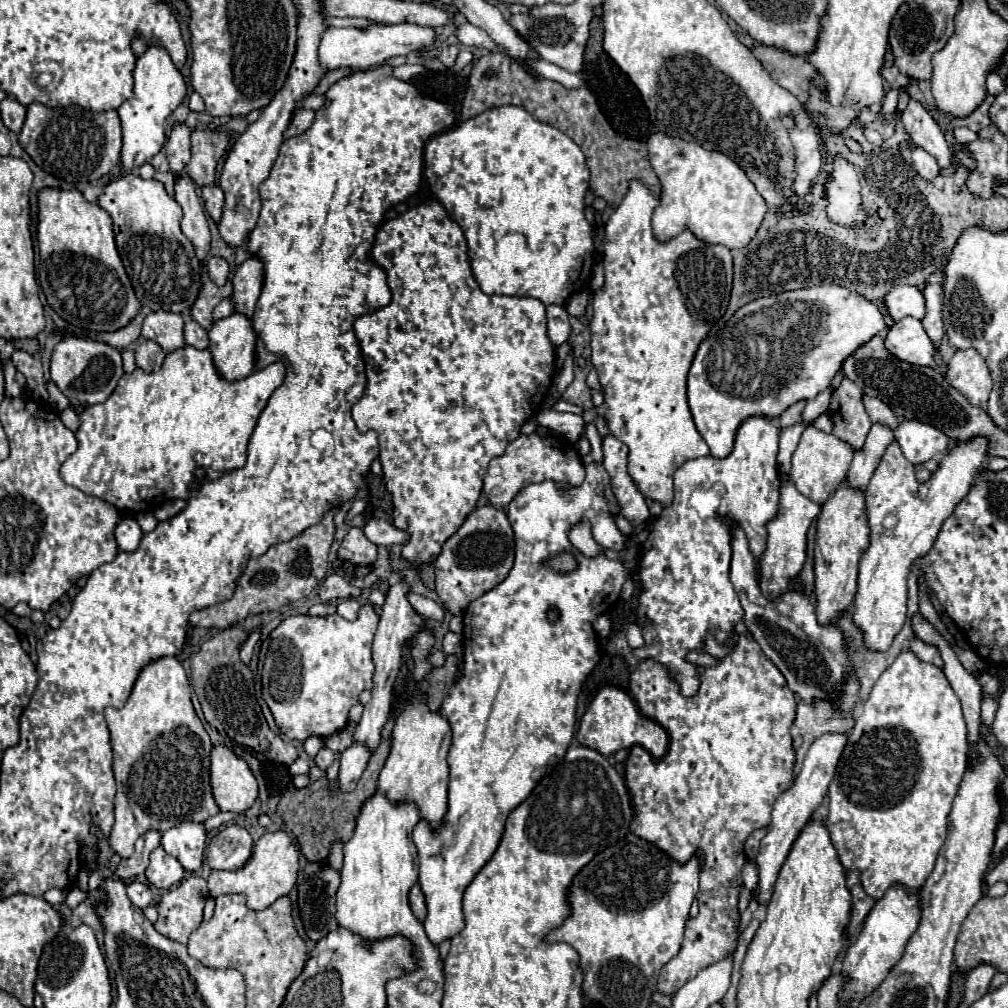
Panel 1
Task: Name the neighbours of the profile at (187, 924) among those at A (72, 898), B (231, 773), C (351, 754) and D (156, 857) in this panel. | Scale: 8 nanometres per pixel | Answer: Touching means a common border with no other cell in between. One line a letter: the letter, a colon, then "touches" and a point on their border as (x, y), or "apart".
A: apart
B: apart
C: apart
D: touches (177, 883)

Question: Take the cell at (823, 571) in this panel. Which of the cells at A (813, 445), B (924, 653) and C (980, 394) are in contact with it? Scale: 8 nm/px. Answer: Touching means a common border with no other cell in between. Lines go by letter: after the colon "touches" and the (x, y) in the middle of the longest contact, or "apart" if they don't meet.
A: touches (834, 490)
B: apart
C: apart

